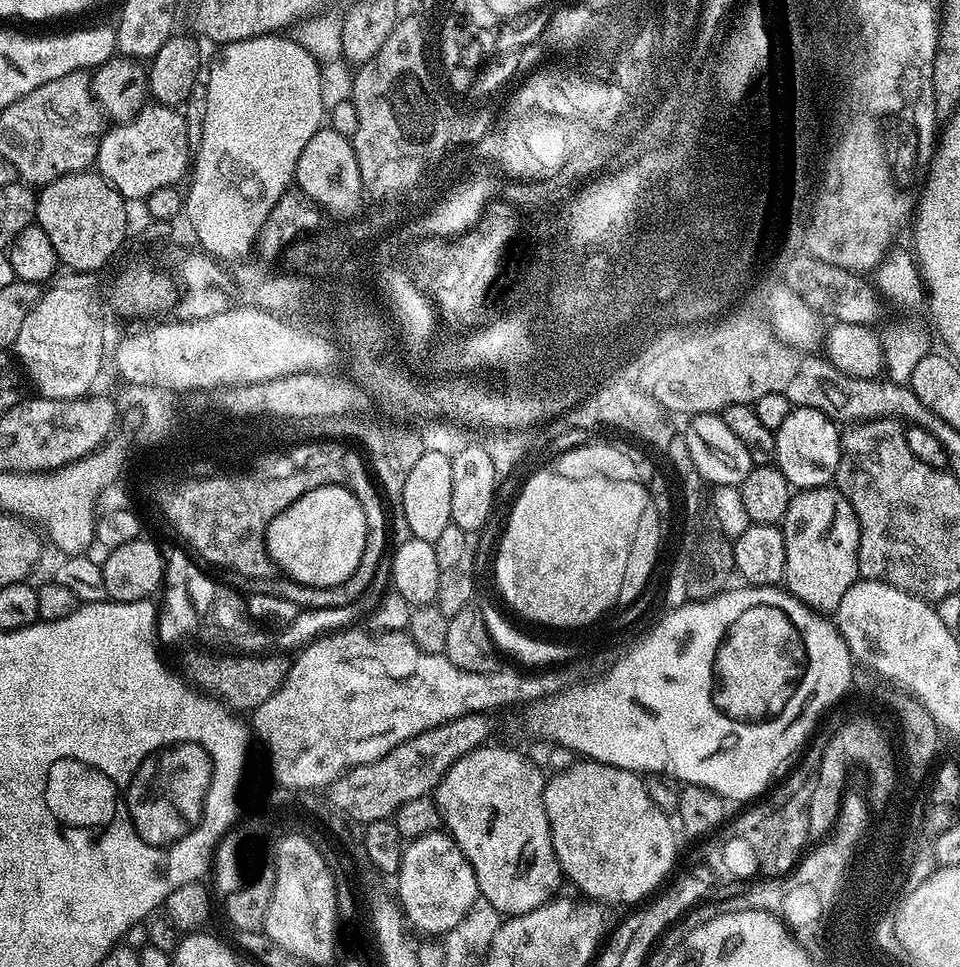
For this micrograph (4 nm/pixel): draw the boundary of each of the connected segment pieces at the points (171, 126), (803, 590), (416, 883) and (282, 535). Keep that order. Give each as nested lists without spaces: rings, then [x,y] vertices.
[[[155,102],[145,103],[140,113],[124,124],[109,127],[104,133],[100,149],[96,155],[98,171],[104,179],[109,180],[124,196],[125,201],[147,201],[154,190],[165,186],[179,185],[179,180],[185,179],[190,168],[190,144],[188,148],[188,124],[179,116],[175,107]]]
[[[835,486],[805,488],[792,497],[782,521],[786,542],[783,587],[808,608],[835,613],[843,595],[858,580],[860,527],[850,502]]]
[[[442,830],[420,836],[405,845],[396,881],[398,902],[407,921],[432,936],[451,933],[479,896],[473,867],[456,840]]]
[[[324,485],[301,494],[286,510],[268,523],[264,548],[289,580],[310,588],[337,588],[350,574],[366,550],[368,526],[358,498],[338,485]]]

